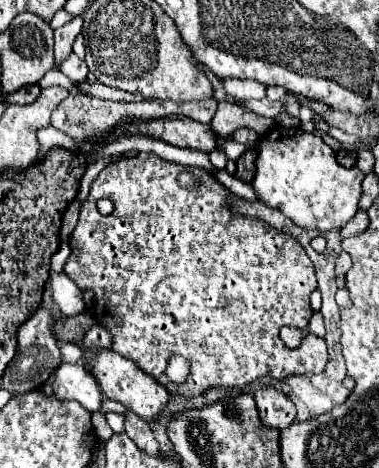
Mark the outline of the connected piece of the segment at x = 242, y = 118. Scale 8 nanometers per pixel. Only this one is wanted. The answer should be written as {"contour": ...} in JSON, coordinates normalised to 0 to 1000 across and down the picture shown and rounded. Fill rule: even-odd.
{"contour":[[[580,218],[575,239],[554,261],[559,282],[575,295],[602,295],[607,286],[617,286],[639,269],[665,274],[691,291],[697,282],[707,282],[718,274],[718,252],[675,248],[675,244],[644,235],[628,218]]]}

